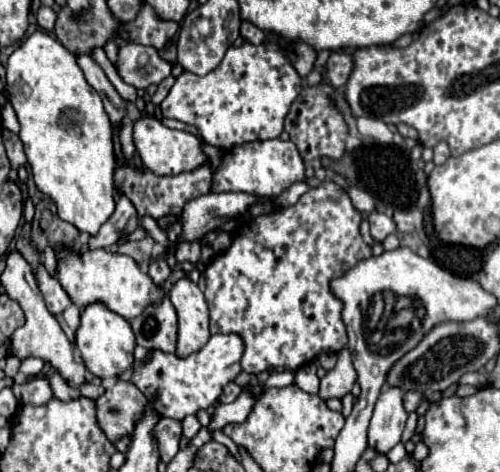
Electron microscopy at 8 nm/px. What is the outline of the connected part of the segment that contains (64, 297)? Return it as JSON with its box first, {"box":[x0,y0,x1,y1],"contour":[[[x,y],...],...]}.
{"box":[36,263,72,315],"contour":[[[44,263],[36,269],[36,281],[38,281],[38,287],[40,287],[44,299],[46,299],[46,307],[52,315],[60,315],[68,305],[72,305],[64,287],[58,283],[58,279],[54,275],[50,275],[46,271]]]}

